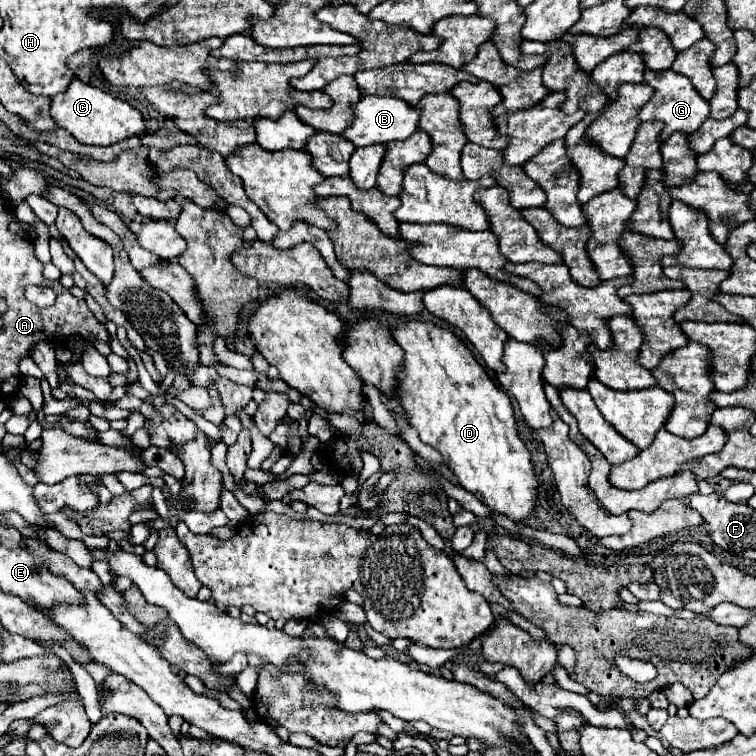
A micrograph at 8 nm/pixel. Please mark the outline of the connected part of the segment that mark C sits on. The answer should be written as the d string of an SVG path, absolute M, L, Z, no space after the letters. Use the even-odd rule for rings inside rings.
M73 81L69 89L51 101L51 117L53 121L69 131L79 143L83 145L115 145L127 137L141 135L145 131L145 121L139 109L131 107L129 103L123 103L121 99L115 99L107 93L103 93L97 87L85 85L81 81Z

